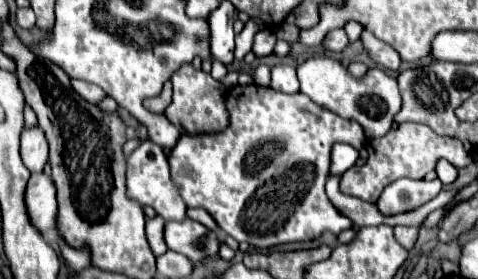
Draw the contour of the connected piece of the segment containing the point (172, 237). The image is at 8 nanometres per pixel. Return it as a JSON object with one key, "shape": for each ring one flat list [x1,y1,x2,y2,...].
{"shape":[[183,219,183,221,167,221,165,223,165,243,171,251,177,251,189,257,193,263,203,261,205,257,213,257,219,253,219,237,215,231,205,225]]}

